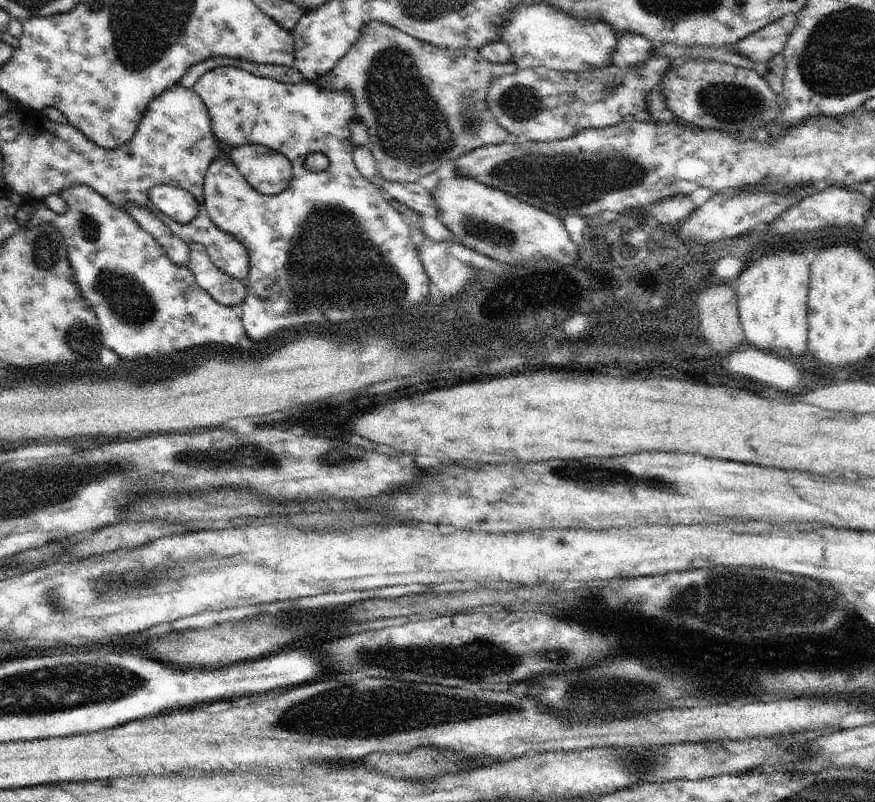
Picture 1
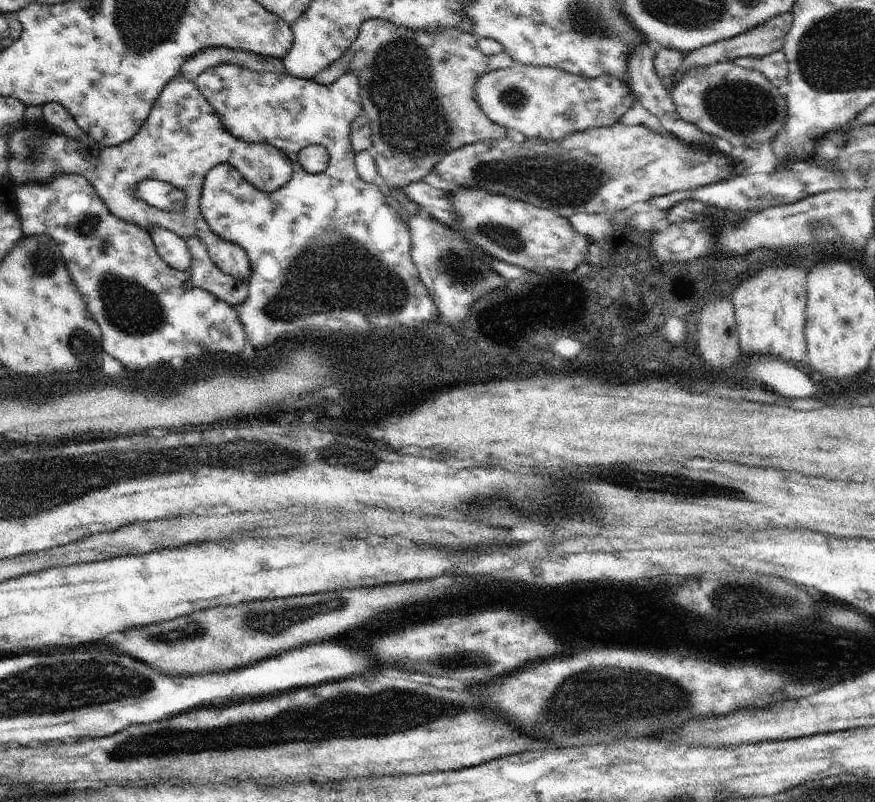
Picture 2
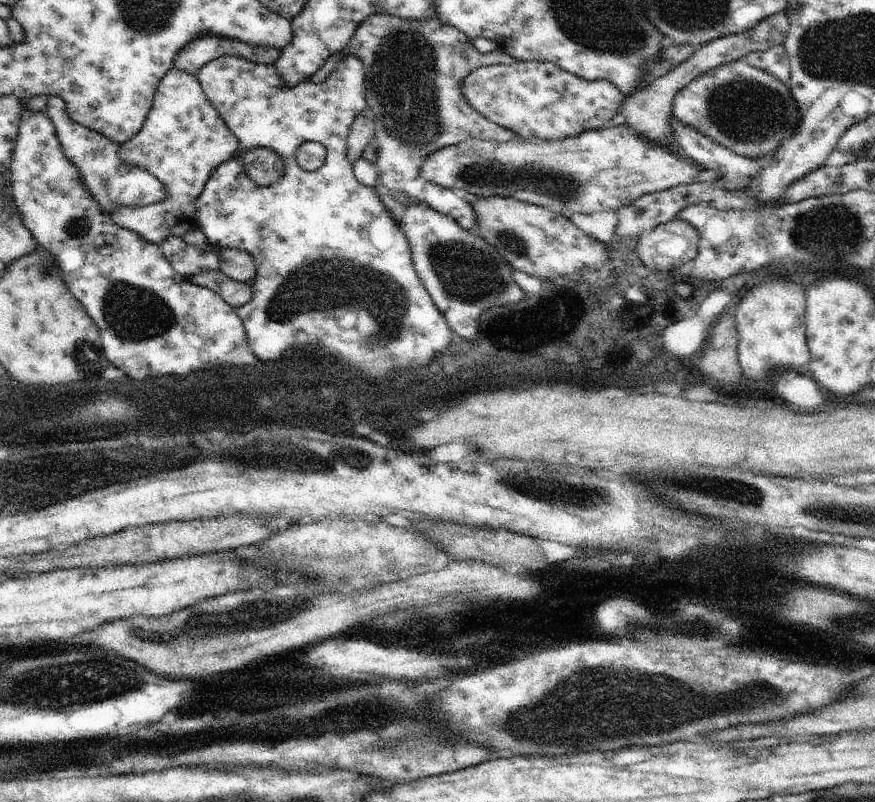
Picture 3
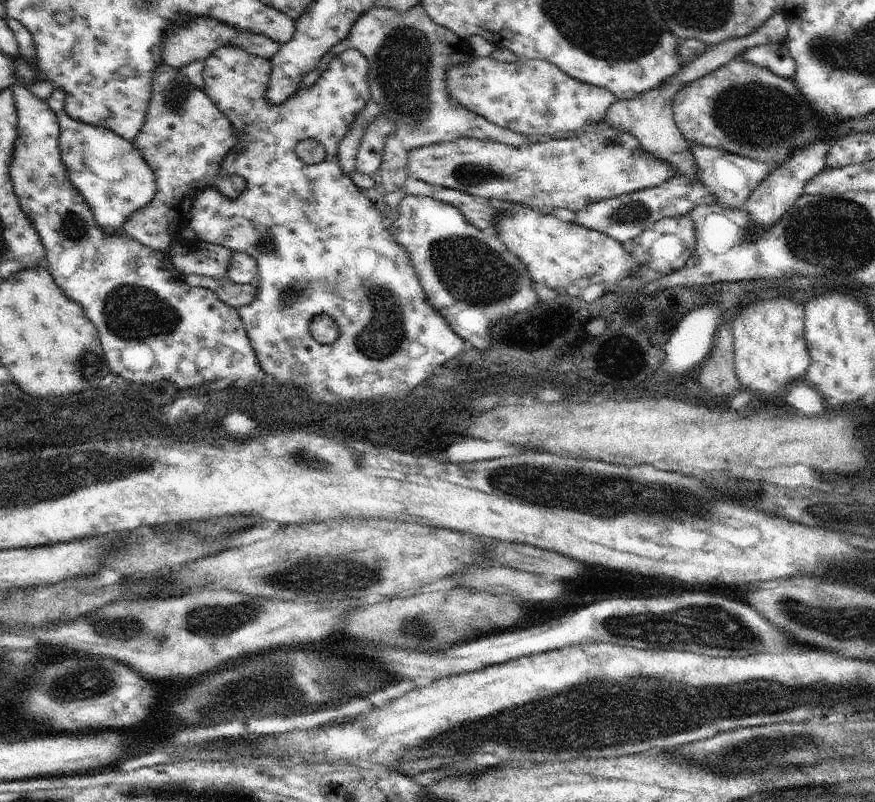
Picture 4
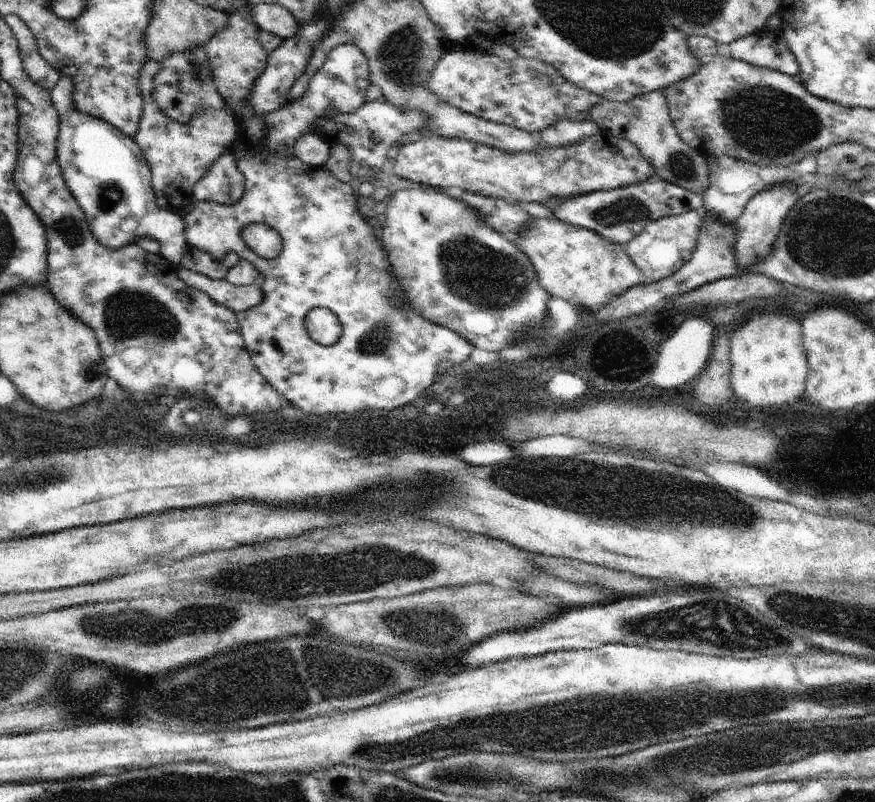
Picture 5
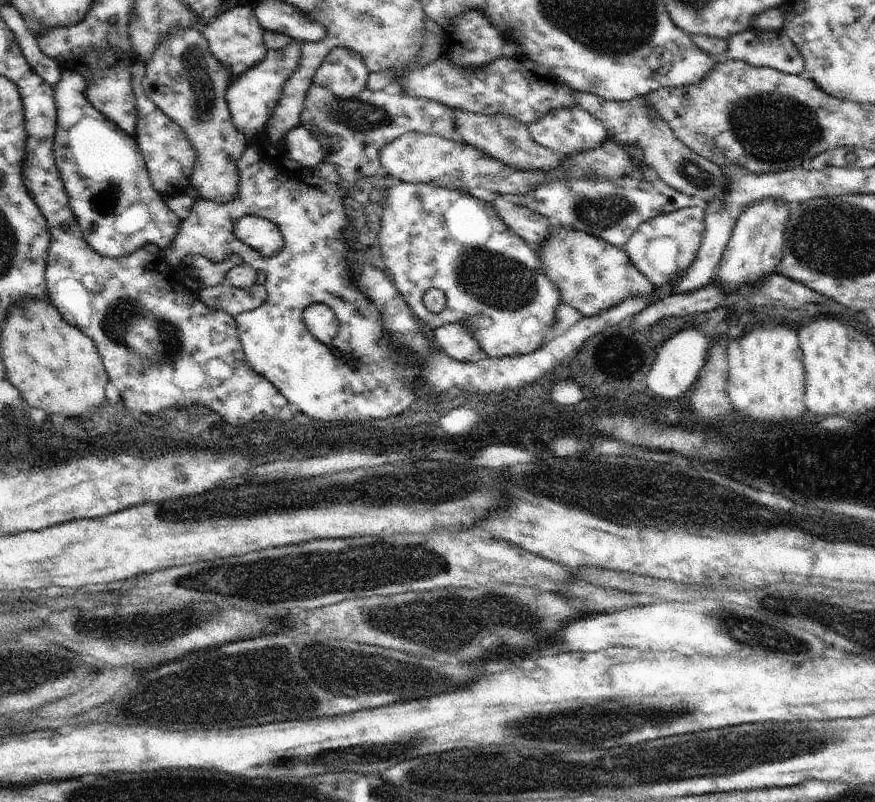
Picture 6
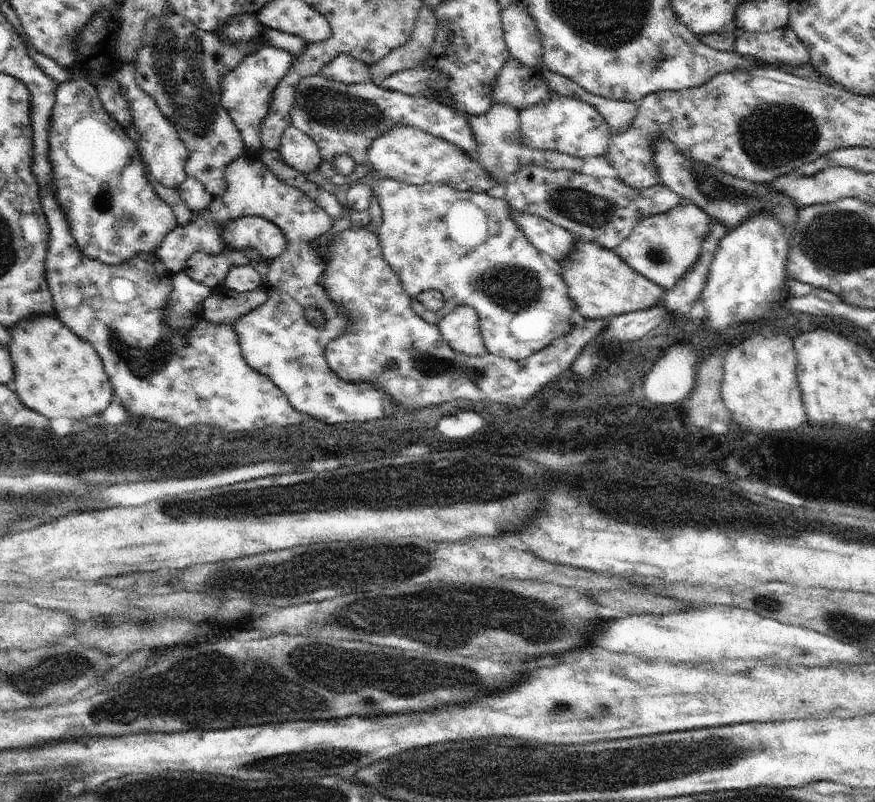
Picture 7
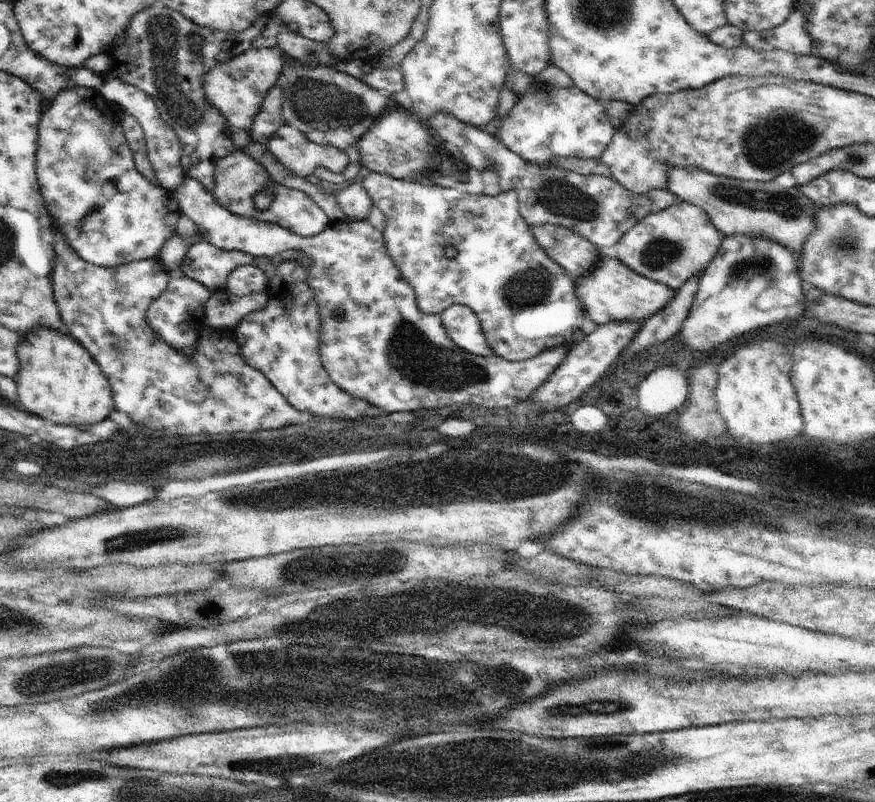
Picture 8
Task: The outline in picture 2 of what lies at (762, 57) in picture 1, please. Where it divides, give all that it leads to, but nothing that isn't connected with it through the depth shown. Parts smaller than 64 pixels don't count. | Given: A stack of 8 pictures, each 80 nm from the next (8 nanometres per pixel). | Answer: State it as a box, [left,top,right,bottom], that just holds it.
[664,11,793,88]

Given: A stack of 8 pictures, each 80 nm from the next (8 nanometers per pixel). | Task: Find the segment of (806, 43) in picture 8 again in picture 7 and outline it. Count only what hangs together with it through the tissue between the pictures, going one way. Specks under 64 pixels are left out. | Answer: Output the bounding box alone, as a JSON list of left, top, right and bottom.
[732,26,809,69]

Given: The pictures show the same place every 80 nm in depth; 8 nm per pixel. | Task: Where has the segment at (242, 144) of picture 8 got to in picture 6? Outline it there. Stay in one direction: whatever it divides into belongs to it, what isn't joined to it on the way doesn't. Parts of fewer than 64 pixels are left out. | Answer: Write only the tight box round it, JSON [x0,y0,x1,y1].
[226,41,305,140]

